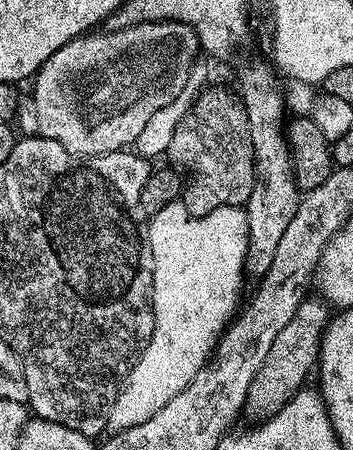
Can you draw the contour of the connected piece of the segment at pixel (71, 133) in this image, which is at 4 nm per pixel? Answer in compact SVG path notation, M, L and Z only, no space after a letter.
M175 20L145 21L142 24L129 25L125 29L93 30L84 36L76 36L74 40L69 40L67 46L55 50L47 62L43 62L37 69L37 75L32 81L33 89L31 95L35 100L36 117L39 118L39 133L49 139L54 139L63 146L64 150L71 150L71 154L80 156L98 156L108 152L119 152L133 146L133 143L145 132L145 127L152 122L153 116L157 116L181 91L185 88L185 83L189 80L189 71L193 68L193 59L199 55L199 45L195 30L187 23Z

